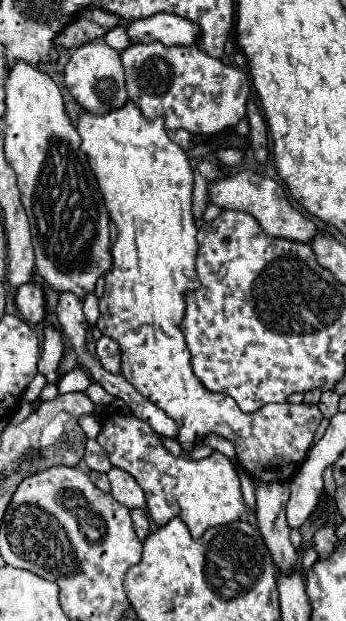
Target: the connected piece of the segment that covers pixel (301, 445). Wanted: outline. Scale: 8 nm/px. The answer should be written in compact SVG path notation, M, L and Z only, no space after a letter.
M133 100L125 106L111 110L107 114L93 114L81 110L77 116L77 132L81 136L81 150L87 154L91 170L97 178L99 190L103 194L105 206L111 220L115 222L119 236L111 248L113 270L105 276L105 294L99 300L99 320L97 328L113 338L121 346L121 374L127 382L135 386L139 394L159 406L167 416L171 416L179 426L179 444L185 450L193 448L199 436L215 432L235 444L237 458L249 474L263 482L287 482L297 472L299 464L305 460L307 450L313 444L313 436L323 416L317 406L305 404L265 404L253 414L239 410L237 402L227 394L215 394L203 388L191 370L191 354L185 338L179 330L179 322L185 314L183 292L197 290L199 278L195 272L197 242L195 242L195 220L191 212L191 192L193 192L193 170L187 154L167 136L163 118L147 120Z

